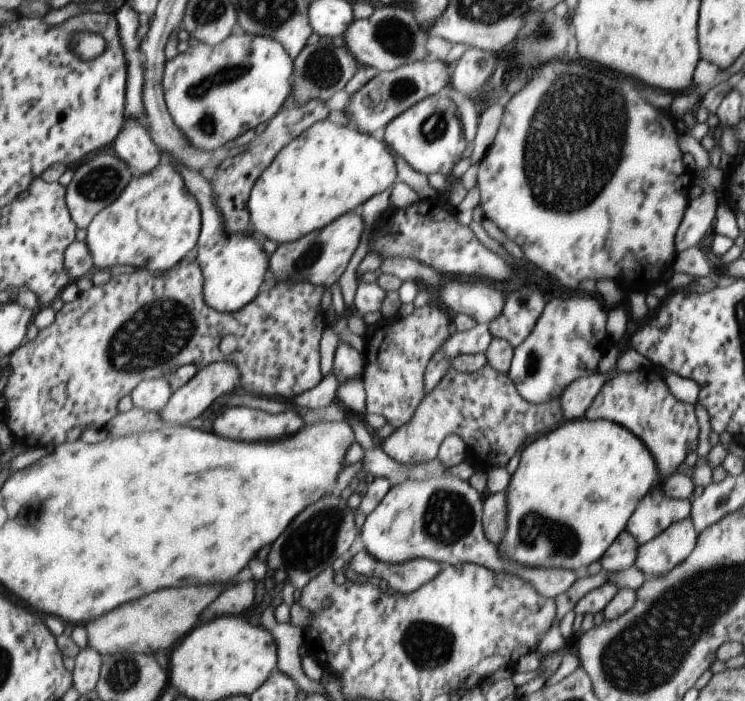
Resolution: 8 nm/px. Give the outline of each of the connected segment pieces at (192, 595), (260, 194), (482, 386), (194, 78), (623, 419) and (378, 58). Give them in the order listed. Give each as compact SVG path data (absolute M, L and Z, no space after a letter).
M189 586L189 588L171 588L151 594L149 598L129 602L119 606L112 613L97 618L86 626L89 644L97 648L102 655L119 653L167 653L183 642L199 622L201 612L217 600L221 586Z
M327 119L317 121L297 136L276 156L260 180L253 186L249 200L249 212L252 215L254 230L269 241L279 245L301 240L307 234L328 225L345 213L360 209L360 206L373 194L383 192L396 180L396 168L393 154L387 150L384 141L376 140L368 133L362 133L354 126L341 126Z
M487 363L473 374L449 369L420 402L412 420L394 429L380 442L380 449L393 462L423 464L436 457L443 438L449 433L458 434L468 446L470 466L475 468L475 473L486 473L493 468L505 467L517 452L519 444L523 446L537 434L555 429L561 418L557 399L539 404L529 403L521 398L507 374L493 370Z
M236 30L220 45L197 43L185 52L167 61L163 90L166 104L177 128L187 136L187 140L199 150L215 150L239 138L248 130L255 130L259 124L273 120L283 109L283 102L293 102L293 58L279 40L267 36L257 36Z
M652 366L625 374L617 373L609 382L605 381L583 418L621 422L621 426L633 430L633 434L644 442L654 456L661 476L673 474L685 456L697 446L699 426L693 414L693 405L675 400L663 384L659 372L653 372Z
M382 5L375 8L372 14L365 19L355 19L347 30L343 32L343 46L355 58L359 66L377 69L377 72L387 72L399 68L407 63L421 62L428 58L425 50L427 34L423 32L413 13L397 5Z

